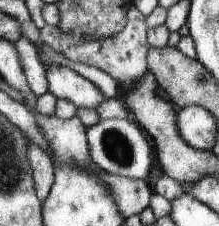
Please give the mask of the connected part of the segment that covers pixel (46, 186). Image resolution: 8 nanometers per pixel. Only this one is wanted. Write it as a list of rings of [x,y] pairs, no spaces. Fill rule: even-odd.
[[[29,140],[27,156],[31,165],[37,196],[43,203],[54,183],[55,164],[48,152],[35,141]]]

